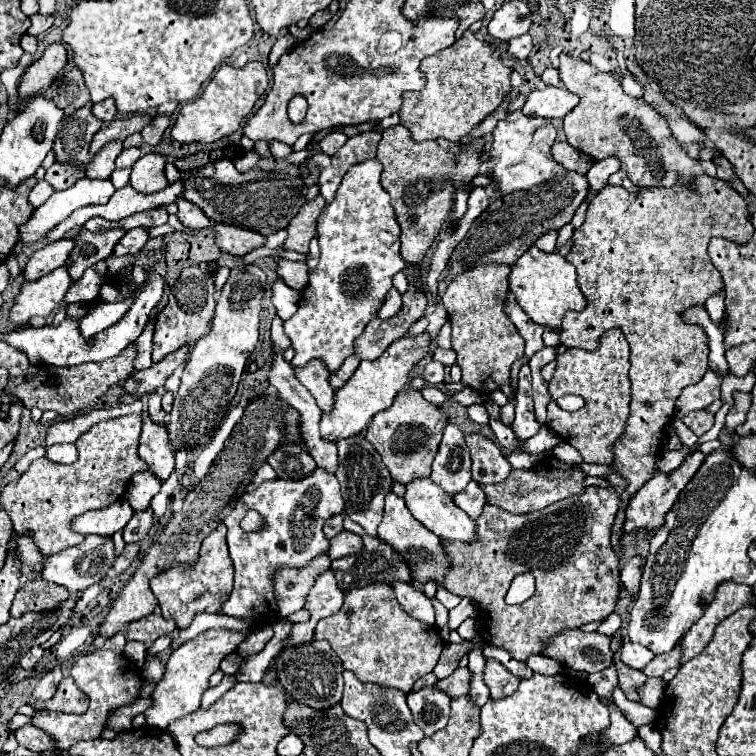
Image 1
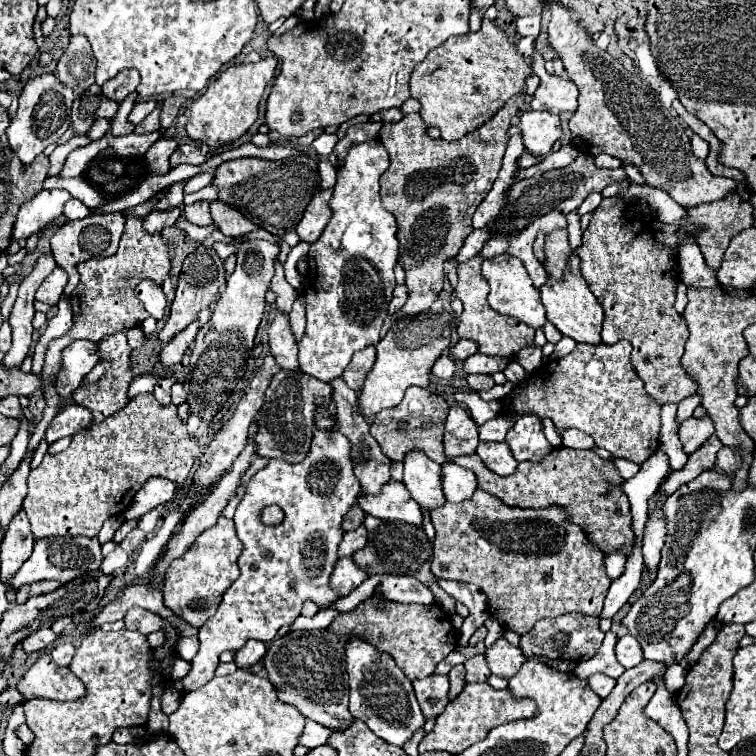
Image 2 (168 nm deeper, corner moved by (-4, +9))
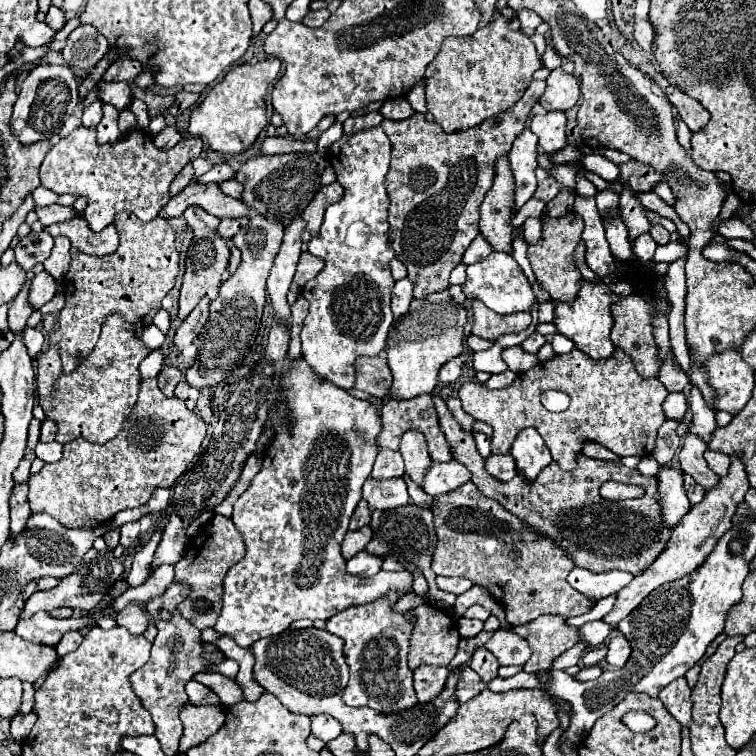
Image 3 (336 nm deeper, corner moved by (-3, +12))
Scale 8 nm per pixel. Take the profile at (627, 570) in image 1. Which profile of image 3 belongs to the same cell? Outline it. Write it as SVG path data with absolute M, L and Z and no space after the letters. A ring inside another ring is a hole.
M663 468L659 474L659 504L661 504L661 510L665 512L663 520L669 524L677 524L691 508L691 504L685 496L685 488L683 488L683 476L685 476L685 472L681 468Z

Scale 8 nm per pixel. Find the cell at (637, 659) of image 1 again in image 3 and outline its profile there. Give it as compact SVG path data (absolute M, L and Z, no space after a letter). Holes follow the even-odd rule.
M623 634L615 636L609 640L609 646L607 646L607 662L615 668L623 668L625 662L629 660L629 654L631 654L631 648L629 648L629 642L625 640Z

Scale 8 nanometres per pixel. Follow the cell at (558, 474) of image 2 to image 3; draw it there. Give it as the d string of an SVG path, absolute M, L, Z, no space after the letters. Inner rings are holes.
M433 396L435 410L439 414L439 424L447 442L451 446L453 458L467 466L471 472L471 480L487 498L497 500L505 510L515 514L519 520L527 524L533 532L547 536L563 552L575 560L577 566L587 568L591 572L609 572L623 570L633 576L643 574L663 552L667 546L673 526L663 522L659 494L657 494L657 478L641 476L637 470L623 466L621 462L601 462L587 456L579 456L579 464L573 472L565 472L559 464L549 464L541 470L539 478L533 484L527 484L523 476L515 476L511 482L499 482L489 472L485 472L485 460L475 448L473 432L463 432L457 420L447 412L445 400L441 396ZM603 482L623 482L623 484L641 484L647 494L637 500L619 500L611 502L599 494Z

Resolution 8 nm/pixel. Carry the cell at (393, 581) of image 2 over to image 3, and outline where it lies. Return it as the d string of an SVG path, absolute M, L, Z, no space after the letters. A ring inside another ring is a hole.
M303 358L299 360L293 360L291 366L287 368L287 372L283 374L283 380L281 380L281 394L277 398L277 404L271 412L271 420L273 420L273 426L275 426L275 436L271 440L271 444L267 446L267 450L263 452L263 468L261 472L253 478L251 486L239 496L239 500L233 504L233 516L231 520L235 522L235 528L243 534L245 538L245 544L247 544L247 554L241 562L237 562L225 576L225 592L223 592L223 610L221 610L221 616L215 624L215 630L221 632L221 634L229 634L235 638L235 642L241 646L241 648L249 648L253 642L257 642L259 638L267 638L267 636L275 636L275 634L281 634L285 632L291 622L295 620L301 620L301 618L309 618L309 620L329 620L331 616L335 616L337 612L345 610L345 608L351 608L351 606L359 606L359 604L371 604L375 602L377 598L385 596L389 590L405 590L413 584L413 576L411 572L377 572L375 576L351 576L345 568L345 560L341 556L341 540L343 540L343 534L347 532L347 526L349 526L349 520L353 516L353 510L357 508L359 500L361 500L361 488L363 488L363 482L371 476L371 470L373 470L373 462L377 458L377 452L379 452L379 444L377 444L377 438L379 438L379 432L381 432L381 424L379 422L379 412L375 410L375 406L369 402L369 400L359 400L355 396L351 396L349 392L341 390L339 386L331 384L329 380L325 382L315 370L311 370L311 366L307 362L303 362Z

